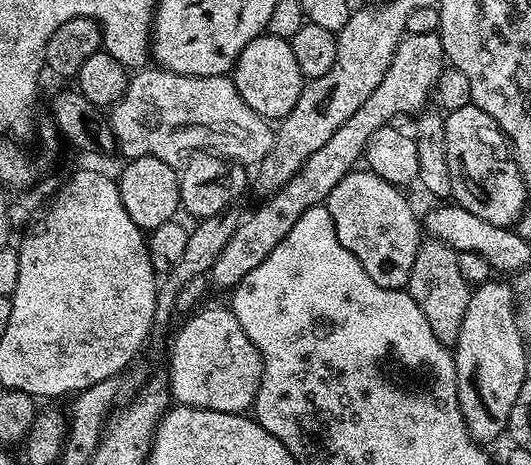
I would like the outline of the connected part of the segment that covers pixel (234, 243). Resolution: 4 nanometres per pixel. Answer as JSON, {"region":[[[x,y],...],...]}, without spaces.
{"region":[[[404,34],[393,53],[389,69],[385,69],[385,77],[381,77],[381,85],[373,89],[369,101],[365,101],[365,105],[361,105],[361,109],[357,109],[357,113],[353,113],[353,117],[349,117],[349,121],[345,121],[345,125],[341,125],[341,129],[337,129],[337,133],[333,133],[333,137],[329,137],[329,141],[325,141],[325,145],[321,145],[321,149],[317,149],[317,153],[313,153],[313,157],[309,157],[301,169],[297,169],[294,177],[280,191],[266,196],[260,202],[263,204],[248,219],[240,222],[233,237],[229,237],[225,249],[221,249],[217,261],[213,261],[209,272],[210,282],[214,286],[216,283],[219,287],[233,289],[245,281],[245,277],[249,277],[249,273],[253,273],[253,269],[257,269],[257,265],[261,265],[261,261],[265,261],[265,257],[269,257],[269,253],[273,253],[273,249],[285,241],[289,229],[297,225],[301,213],[310,207],[326,204],[337,181],[356,170],[358,163],[355,162],[364,158],[369,137],[373,137],[377,129],[398,120],[395,119],[398,115],[414,116],[428,106],[427,98],[432,98],[444,66],[442,34]]]}

